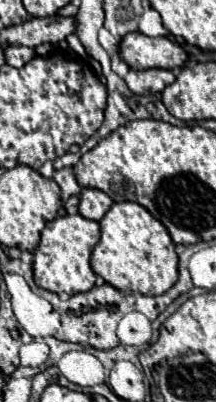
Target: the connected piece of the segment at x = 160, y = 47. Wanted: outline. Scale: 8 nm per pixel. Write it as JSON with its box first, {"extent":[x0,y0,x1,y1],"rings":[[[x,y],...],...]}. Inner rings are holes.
{"extent":[120,33,188,69],"rings":[[[130,33],[120,43],[122,61],[132,69],[176,69],[188,61],[188,51],[168,37],[146,37]]]}

